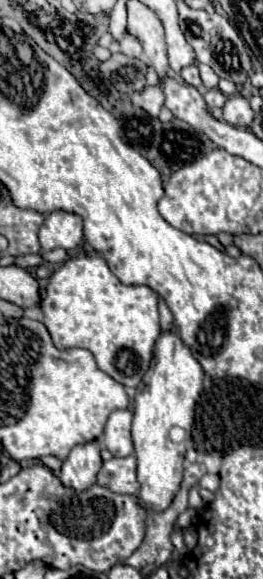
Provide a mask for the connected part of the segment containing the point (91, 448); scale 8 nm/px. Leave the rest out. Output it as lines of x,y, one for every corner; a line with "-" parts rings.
91,441
87,445
77,445
69,457
65,459
65,465
73,469
73,473
61,473
59,479
69,489
75,489
77,493
83,489
89,489
97,483
97,473
101,469
101,455
99,455
99,441

